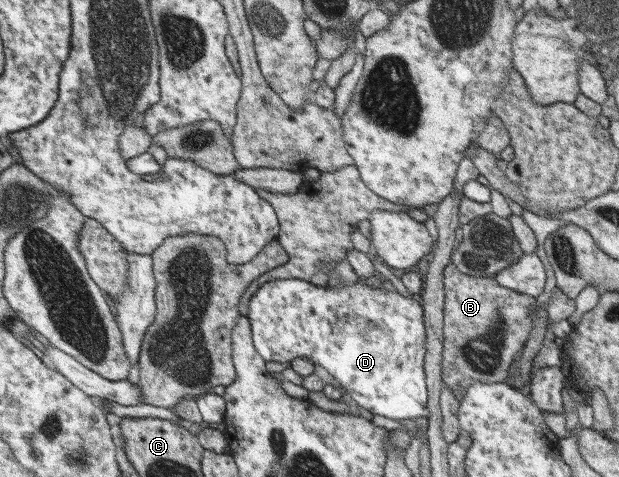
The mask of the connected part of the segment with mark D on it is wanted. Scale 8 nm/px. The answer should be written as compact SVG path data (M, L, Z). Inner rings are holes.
M293 278L270 280L256 290L248 302L245 318L250 322L254 347L265 360L290 362L293 358L308 358L322 366L339 383L343 393L348 394L359 407L391 420L406 424L417 416L427 418L425 408L426 374L423 374L423 354L426 349L426 330L423 330L421 306L413 299L398 293L365 288L361 280L347 286L316 287L299 283Z

